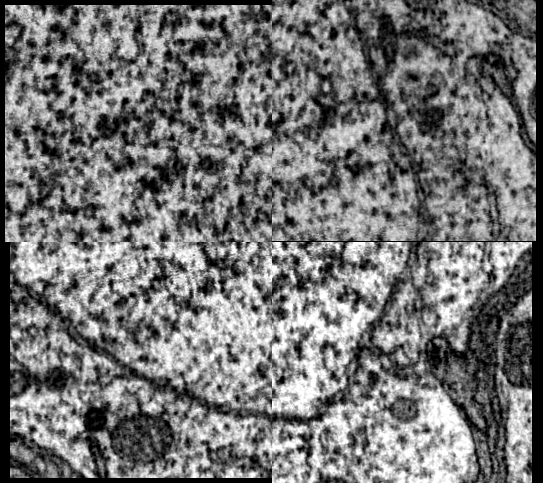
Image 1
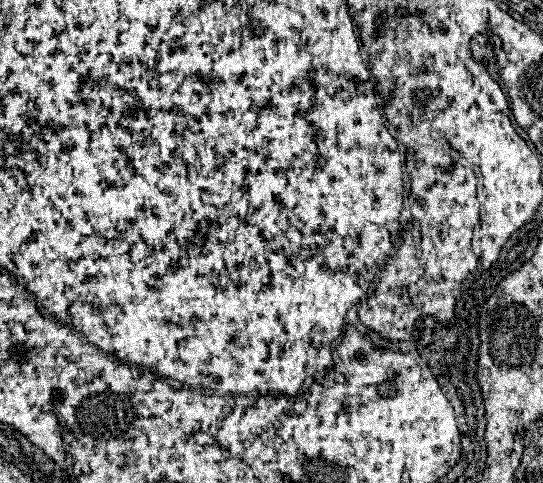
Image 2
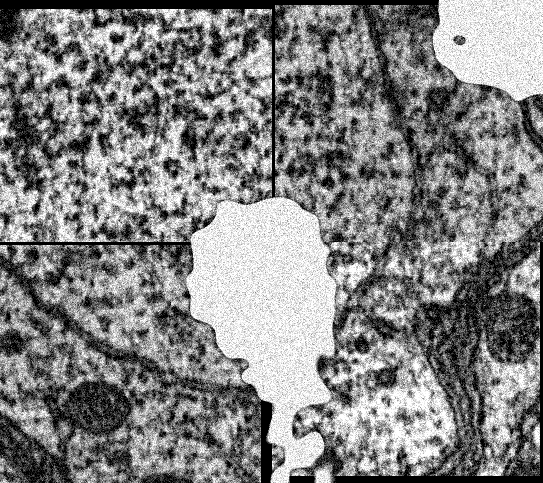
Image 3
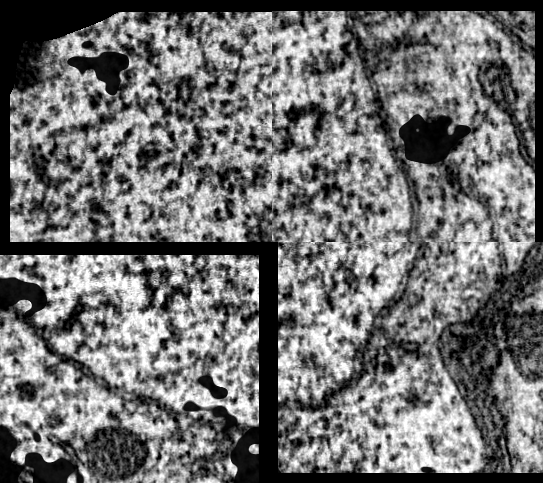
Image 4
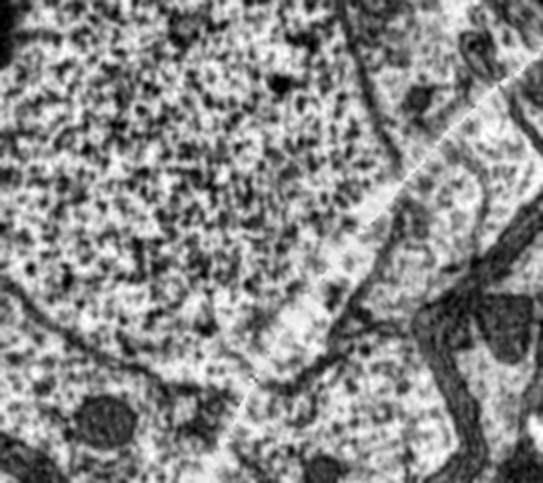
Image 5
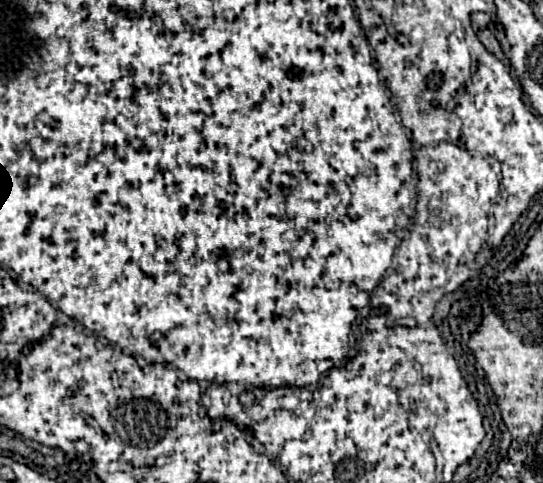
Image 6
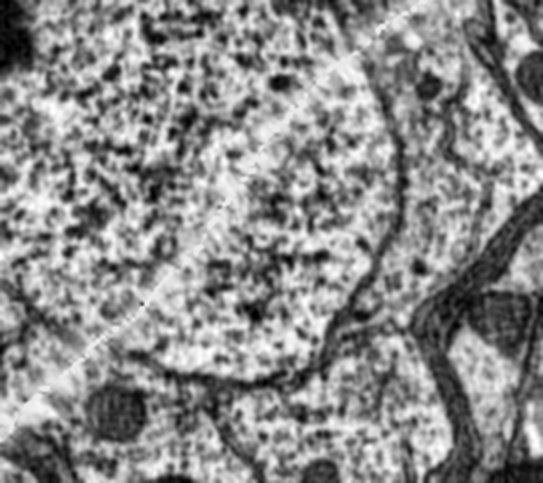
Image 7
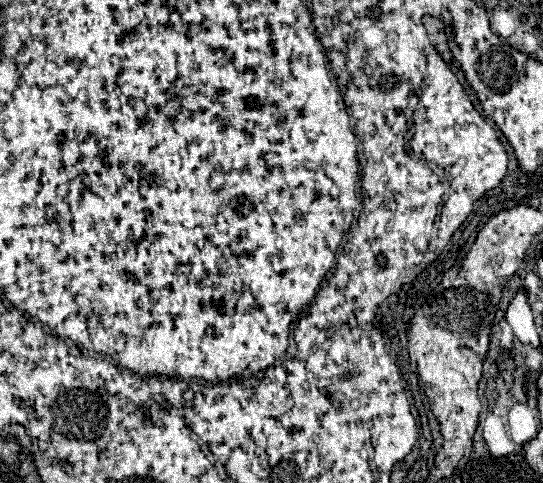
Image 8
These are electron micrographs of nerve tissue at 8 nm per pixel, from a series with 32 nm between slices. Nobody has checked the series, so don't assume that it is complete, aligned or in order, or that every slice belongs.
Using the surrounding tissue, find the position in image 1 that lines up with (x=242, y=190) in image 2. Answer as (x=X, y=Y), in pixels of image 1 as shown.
(x=267, y=220)

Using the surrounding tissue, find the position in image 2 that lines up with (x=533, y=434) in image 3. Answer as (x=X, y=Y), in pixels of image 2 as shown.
(x=535, y=440)

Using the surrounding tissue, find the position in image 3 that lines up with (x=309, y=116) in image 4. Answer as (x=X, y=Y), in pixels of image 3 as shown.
(x=314, y=82)

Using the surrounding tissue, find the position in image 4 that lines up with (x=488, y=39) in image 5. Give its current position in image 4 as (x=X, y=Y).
(x=503, y=66)

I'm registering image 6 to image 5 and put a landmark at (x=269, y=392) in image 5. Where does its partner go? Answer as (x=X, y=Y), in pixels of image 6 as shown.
(x=294, y=393)

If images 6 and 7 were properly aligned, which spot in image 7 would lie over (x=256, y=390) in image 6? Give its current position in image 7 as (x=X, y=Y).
(x=233, y=388)

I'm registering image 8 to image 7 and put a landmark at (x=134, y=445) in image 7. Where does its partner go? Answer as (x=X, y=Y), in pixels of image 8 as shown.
(x=99, y=445)

